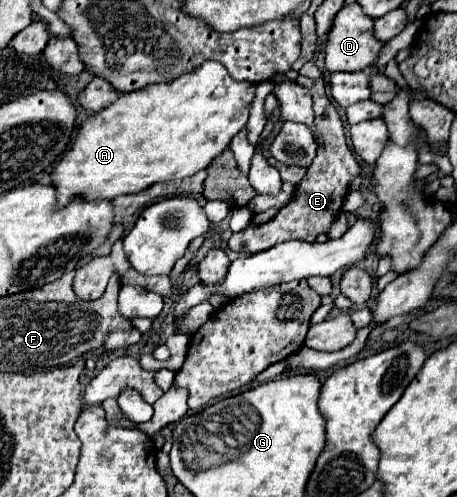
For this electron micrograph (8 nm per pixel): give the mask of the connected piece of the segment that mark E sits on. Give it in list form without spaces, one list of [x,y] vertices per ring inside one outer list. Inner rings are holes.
[[[297,78],[297,84],[307,86],[313,96],[313,110],[315,110],[315,126],[319,132],[319,138],[325,142],[323,148],[319,148],[313,164],[307,170],[305,180],[297,186],[295,190],[295,200],[281,208],[279,214],[269,220],[267,224],[261,226],[249,226],[243,232],[237,232],[229,238],[229,246],[233,246],[235,252],[239,254],[257,254],[267,248],[273,248],[279,242],[287,240],[303,240],[303,242],[313,242],[317,234],[329,230],[331,222],[335,216],[341,212],[343,198],[349,192],[349,182],[359,176],[361,168],[349,150],[345,142],[345,132],[343,132],[343,122],[335,110],[335,106],[327,98],[327,90],[323,80],[309,80],[309,78]]]

